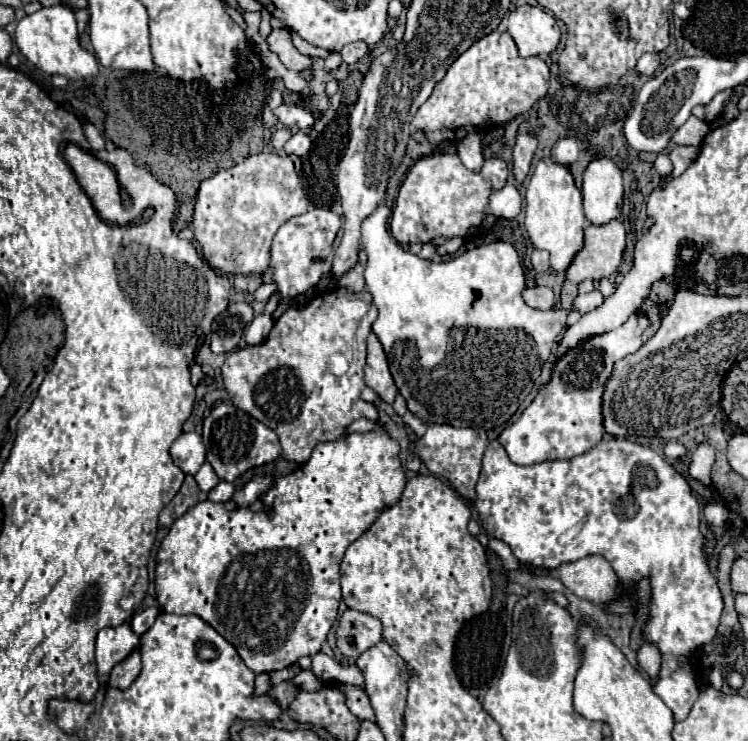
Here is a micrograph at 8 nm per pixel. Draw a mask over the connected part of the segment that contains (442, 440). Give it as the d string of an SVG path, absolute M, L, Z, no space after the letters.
M433 424L427 428L427 432L411 444L411 452L415 452L429 472L435 476L441 476L451 482L451 486L469 500L475 500L475 484L481 472L481 458L487 448L487 434L483 428L455 428L449 424Z

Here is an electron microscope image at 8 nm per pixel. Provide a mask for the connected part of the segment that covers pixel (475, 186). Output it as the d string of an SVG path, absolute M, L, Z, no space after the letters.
M433 154L419 158L399 188L391 214L391 234L401 244L431 242L435 238L465 236L471 226L479 226L485 218L489 192L505 186L509 168L503 160L485 160L481 172L469 172L457 154Z

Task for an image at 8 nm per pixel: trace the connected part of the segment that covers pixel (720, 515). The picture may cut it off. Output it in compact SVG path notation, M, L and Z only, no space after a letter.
M707 504L703 514L705 514L705 520L709 524L717 526L717 528L723 528L723 526L729 524L729 520L727 520L727 508L721 506L721 504Z

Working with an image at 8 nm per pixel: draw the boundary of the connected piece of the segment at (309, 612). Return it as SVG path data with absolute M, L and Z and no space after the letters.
M377 428L365 434L353 432L333 442L319 442L299 470L277 476L271 488L261 494L261 502L269 512L227 510L211 500L191 506L175 520L157 552L155 590L159 606L163 612L201 616L237 648L255 674L283 670L303 656L315 656L337 618L341 602L339 564L345 550L385 508L399 502L405 482L399 444L383 428Z

